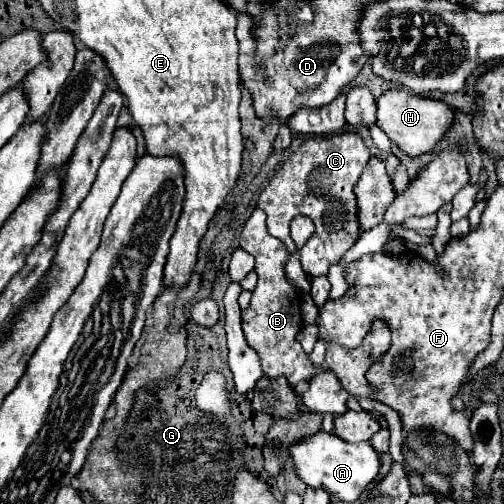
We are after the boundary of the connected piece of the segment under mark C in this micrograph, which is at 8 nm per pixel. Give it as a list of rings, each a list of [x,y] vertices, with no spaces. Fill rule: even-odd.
[[[345,131],[345,133],[335,133],[331,137],[317,137],[317,139],[307,139],[285,163],[281,169],[275,171],[273,179],[269,181],[269,185],[261,191],[257,207],[263,209],[267,213],[267,229],[273,237],[279,237],[285,247],[289,249],[289,253],[299,255],[301,265],[305,269],[305,273],[309,273],[311,277],[317,275],[327,275],[329,265],[333,265],[339,257],[343,257],[343,253],[347,249],[353,247],[353,243],[359,237],[359,225],[355,221],[355,195],[353,195],[353,187],[359,181],[365,165],[369,161],[369,151],[365,147],[365,143],[361,141],[361,137],[353,131]],[[295,215],[305,215],[315,223],[315,233],[311,235],[311,239],[299,249],[295,245],[295,241],[289,235],[289,223]]]

